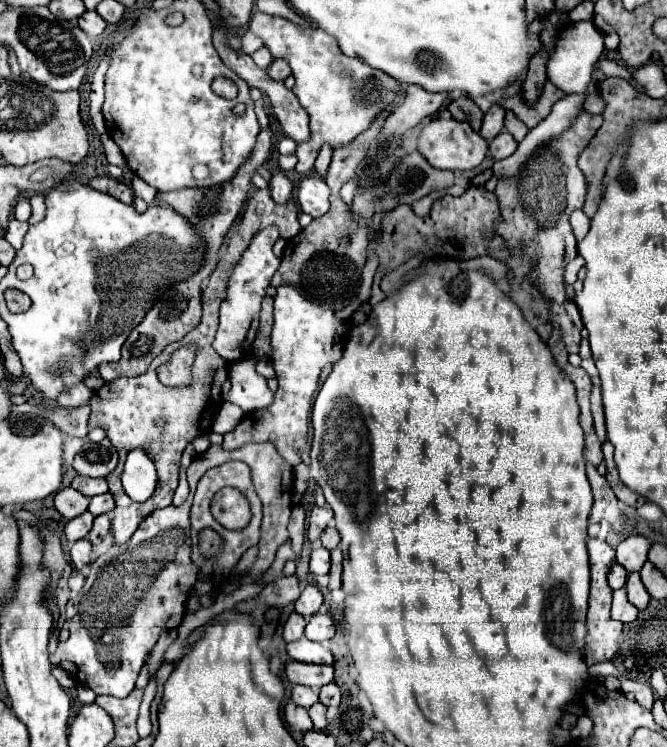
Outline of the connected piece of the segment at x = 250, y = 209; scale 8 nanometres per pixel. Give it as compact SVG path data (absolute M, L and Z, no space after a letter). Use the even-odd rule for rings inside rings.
M255 190L251 192L245 212L239 220L237 232L231 236L229 246L225 250L225 254L221 256L217 268L213 270L213 274L209 276L209 284L205 284L203 290L203 316L197 328L193 328L181 342L179 346L185 344L195 344L197 352L195 352L195 360L193 360L193 368L191 368L191 384L189 386L177 386L177 388L169 388L163 386L157 378L157 368L161 364L165 364L171 354L175 350L179 350L177 344L173 344L171 348L165 348L149 366L145 376L135 376L135 378L117 378L109 384L103 384L91 398L91 418L89 418L89 426L91 428L103 428L107 432L107 438L111 440L111 444L117 448L119 452L119 464L115 468L115 472L111 472L107 476L107 484L109 484L109 492L113 494L117 506L115 506L115 516L111 522L111 534L115 544L125 544L129 542L129 538L133 536L133 532L137 530L137 526L141 524L143 518L147 518L153 510L157 508L165 508L171 504L173 492L177 488L177 480L179 480L179 462L181 462L181 454L187 448L187 444L197 438L203 436L211 430L213 418L219 412L223 400L221 400L221 386L227 380L227 362L211 348L211 342L215 338L218 327L215 327L215 318L219 312L219 304L225 298L225 288L227 288L227 280L229 274L233 270L233 266L237 264L237 260L241 258L241 254L245 252L245 248L249 246L253 234L257 234L259 230L263 230L263 226L271 226L275 224L281 232L281 238L293 238L301 226L297 222L297 202L295 196L289 198L287 204L277 204L269 192L265 190ZM157 418L165 418L167 426L165 428L157 428L155 420ZM133 448L143 448L147 450L147 454L153 458L153 462L157 462L157 474L161 474L161 490L157 490L157 494L153 494L153 498L149 498L149 502L137 504L133 502L125 490L121 488L121 472L123 472L123 462L127 452L131 452Z

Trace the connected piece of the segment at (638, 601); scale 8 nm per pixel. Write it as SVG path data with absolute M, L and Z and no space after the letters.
M631 572L631 574L627 576L625 590L627 590L627 594L629 594L629 602L631 602L631 604L635 604L639 610L645 610L645 608L647 608L651 596L649 596L649 592L645 590L645 586L643 586L643 582L641 582L641 578L639 578L639 572Z

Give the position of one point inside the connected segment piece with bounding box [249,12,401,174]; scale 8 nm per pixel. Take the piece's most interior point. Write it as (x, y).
(341, 95)

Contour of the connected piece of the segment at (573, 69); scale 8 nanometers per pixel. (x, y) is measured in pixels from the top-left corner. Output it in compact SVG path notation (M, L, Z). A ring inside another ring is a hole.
M593 22L569 24L565 26L565 30L561 30L561 36L557 36L555 52L547 62L547 78L565 94L585 94L591 84L595 62L599 60L601 52L603 52L603 34L595 28Z

